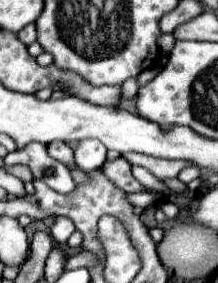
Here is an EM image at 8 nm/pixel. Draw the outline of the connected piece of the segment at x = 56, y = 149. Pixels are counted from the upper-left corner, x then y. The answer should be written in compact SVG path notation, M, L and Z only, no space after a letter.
M54 141L54 143L50 143L50 145L48 145L48 155L54 157L54 159L58 159L60 163L64 163L66 167L76 167L72 149L70 149L66 143L62 143L62 141Z

